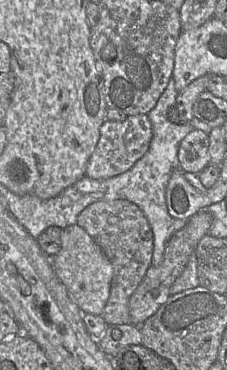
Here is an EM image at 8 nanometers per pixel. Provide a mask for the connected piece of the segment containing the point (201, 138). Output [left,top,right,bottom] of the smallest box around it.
[178,129,209,174]

